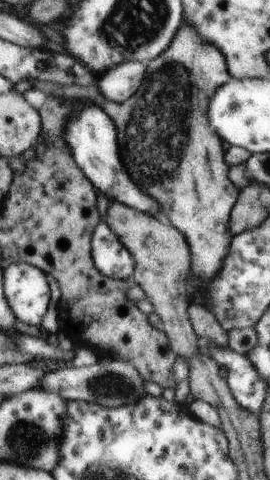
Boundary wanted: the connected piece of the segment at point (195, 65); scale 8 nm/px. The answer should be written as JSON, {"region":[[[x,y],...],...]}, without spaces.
{"region":[[[183,22],[182,27],[176,32],[171,47],[164,52],[162,57],[149,61],[146,77],[138,93],[124,103],[115,103],[101,97],[96,85],[59,85],[47,81],[31,81],[30,89],[53,95],[56,91],[63,97],[80,98],[89,100],[110,113],[120,129],[120,151],[123,162],[131,174],[132,179],[144,190],[156,197],[162,205],[162,211],[170,217],[174,224],[186,237],[191,247],[191,269],[201,283],[192,291],[192,300],[198,301],[208,307],[208,287],[222,269],[224,255],[228,253],[231,235],[228,233],[228,213],[236,201],[238,188],[234,187],[226,173],[228,167],[224,163],[224,149],[215,130],[208,121],[208,99],[222,84],[230,79],[226,58],[215,45],[210,45],[197,30],[194,24]]]}

